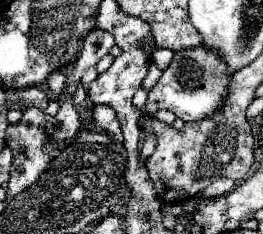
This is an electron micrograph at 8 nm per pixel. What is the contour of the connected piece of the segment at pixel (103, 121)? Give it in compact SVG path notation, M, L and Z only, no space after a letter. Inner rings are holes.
M95 105L95 109L93 109L93 121L95 121L97 129L105 131L117 143L123 143L123 133L121 133L119 121L115 117L115 111L111 107L107 107L107 105Z

